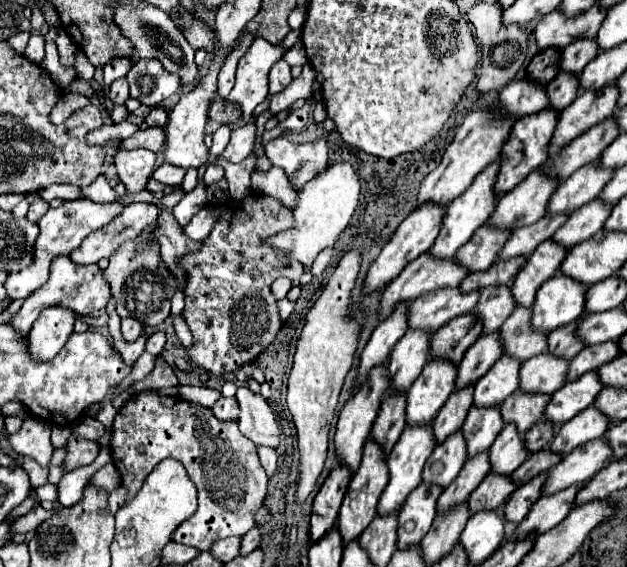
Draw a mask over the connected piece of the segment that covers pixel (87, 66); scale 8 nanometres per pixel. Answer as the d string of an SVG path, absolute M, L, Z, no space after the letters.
M75 54L75 64L74 67L78 73L78 76L88 82L91 82L91 80L94 77L95 68L84 58L84 54Z

